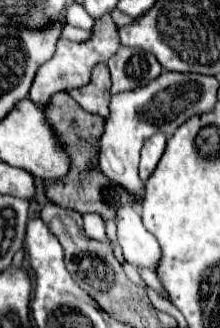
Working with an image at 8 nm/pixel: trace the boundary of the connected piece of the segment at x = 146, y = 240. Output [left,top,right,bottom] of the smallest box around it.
[116,207,160,271]

